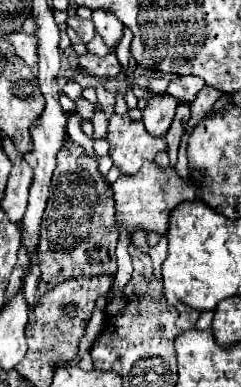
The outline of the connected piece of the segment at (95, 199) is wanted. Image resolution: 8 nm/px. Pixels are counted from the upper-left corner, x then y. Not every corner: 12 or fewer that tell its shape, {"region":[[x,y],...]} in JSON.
{"region":[[65,139],[29,307],[79,275],[115,275],[111,187]]}

